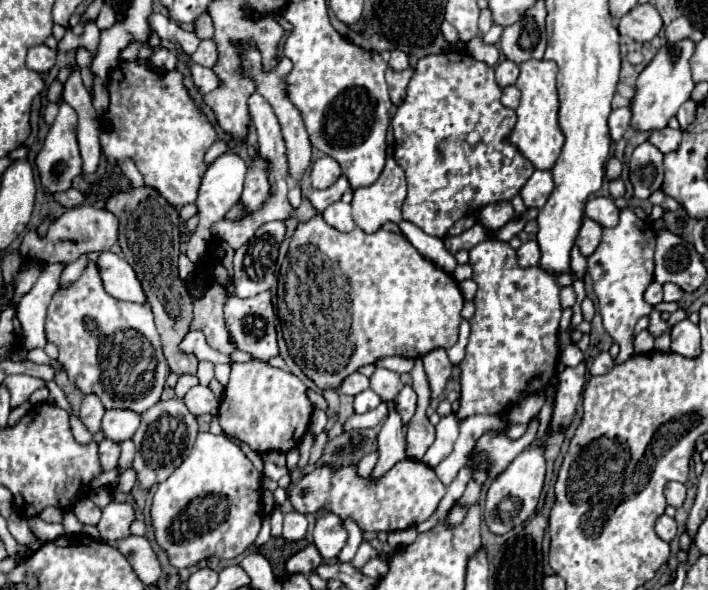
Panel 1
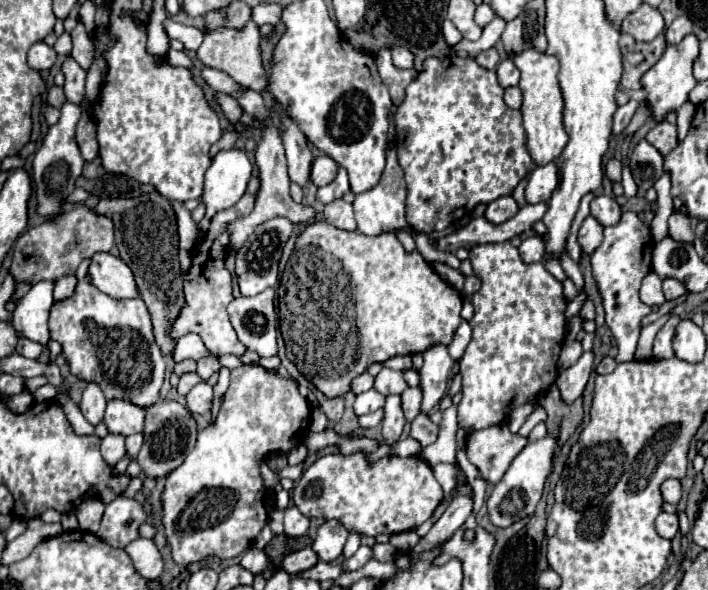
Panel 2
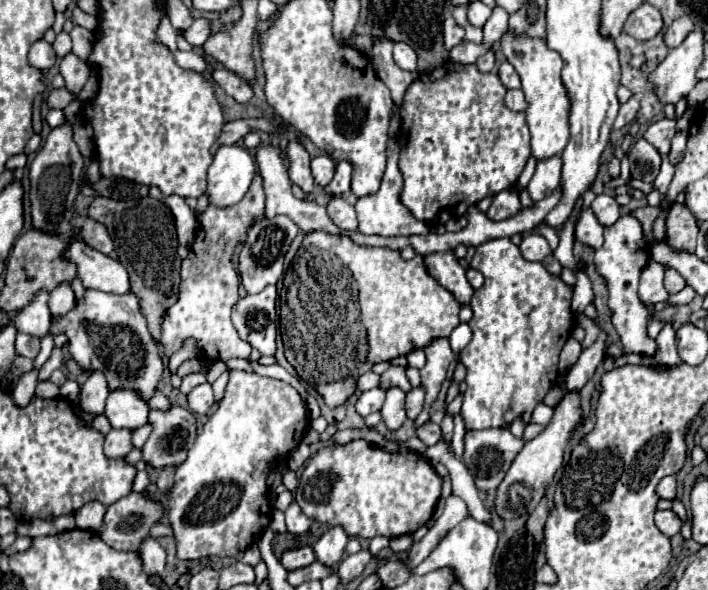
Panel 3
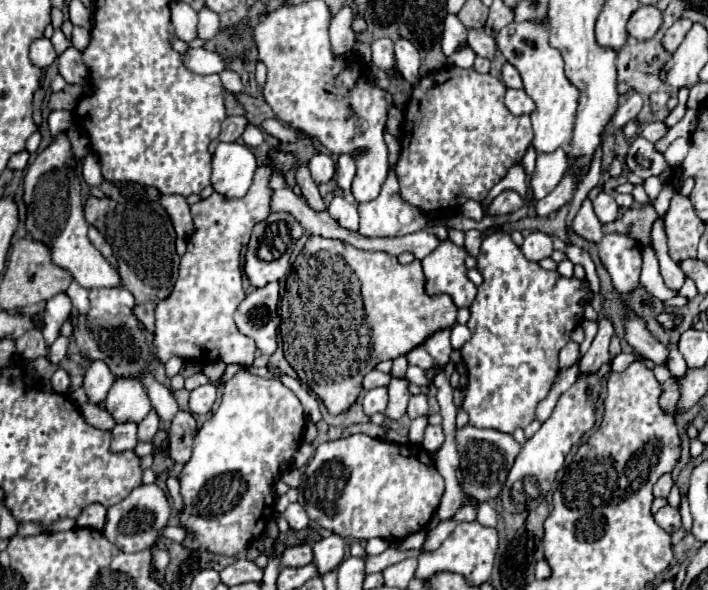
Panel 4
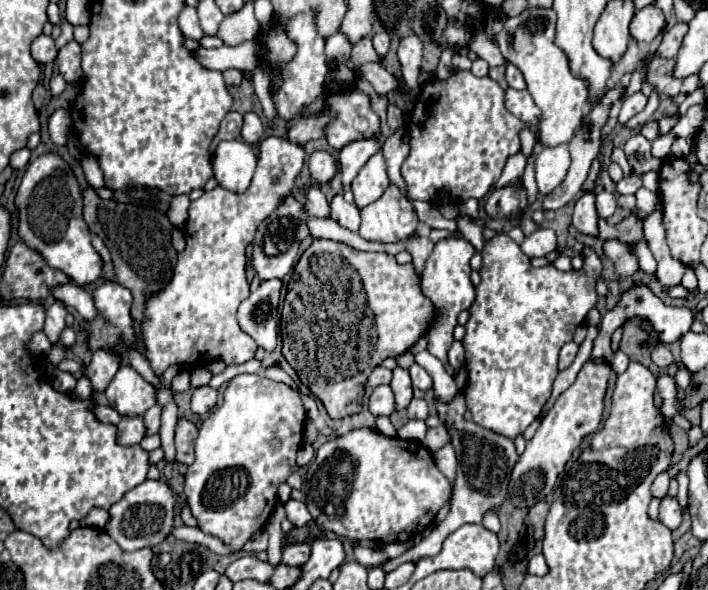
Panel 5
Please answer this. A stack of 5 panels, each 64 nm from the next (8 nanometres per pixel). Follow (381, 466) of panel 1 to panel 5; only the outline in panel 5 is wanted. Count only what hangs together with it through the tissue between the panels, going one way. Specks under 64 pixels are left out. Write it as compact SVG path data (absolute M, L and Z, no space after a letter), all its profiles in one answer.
M394 368L394 376L392 376L392 382L390 382L390 388L394 392L394 410L404 410L410 400L412 400L412 380L410 380L410 374L408 370L402 370L402 368Z

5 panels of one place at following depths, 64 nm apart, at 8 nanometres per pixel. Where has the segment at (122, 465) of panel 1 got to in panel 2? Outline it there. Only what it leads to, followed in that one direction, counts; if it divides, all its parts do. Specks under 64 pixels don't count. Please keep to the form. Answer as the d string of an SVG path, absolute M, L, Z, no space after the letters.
M132 434L132 436L126 438L126 454L128 454L130 458L136 456L136 452L138 452L140 446L142 446L142 440L144 440L142 434Z

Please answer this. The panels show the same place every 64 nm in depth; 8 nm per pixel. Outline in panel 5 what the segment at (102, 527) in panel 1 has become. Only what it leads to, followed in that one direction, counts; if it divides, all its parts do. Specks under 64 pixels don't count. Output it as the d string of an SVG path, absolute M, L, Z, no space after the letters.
M146 480L130 492L126 492L120 502L112 504L112 508L108 510L110 520L104 526L104 532L108 532L108 536L112 536L112 540L116 540L116 544L120 544L120 548L126 552L152 548L160 544L174 528L176 504L178 498L168 484L164 484L162 480Z

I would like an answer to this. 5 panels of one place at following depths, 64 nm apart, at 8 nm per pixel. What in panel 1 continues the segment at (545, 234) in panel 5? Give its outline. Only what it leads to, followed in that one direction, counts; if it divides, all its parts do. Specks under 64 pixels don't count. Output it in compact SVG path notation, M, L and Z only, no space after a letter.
M528 240L518 248L518 266L520 268L528 268L528 266L536 266L540 262L540 248L536 244L536 240Z

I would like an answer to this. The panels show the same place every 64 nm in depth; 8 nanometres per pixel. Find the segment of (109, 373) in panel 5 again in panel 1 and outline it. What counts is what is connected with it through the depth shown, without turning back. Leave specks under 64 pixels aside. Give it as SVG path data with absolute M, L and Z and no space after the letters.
M96 394L84 396L82 408L80 408L80 420L84 422L84 426L88 428L90 434L96 434L100 430L100 420L102 420L104 412L106 410L104 410L104 406Z

